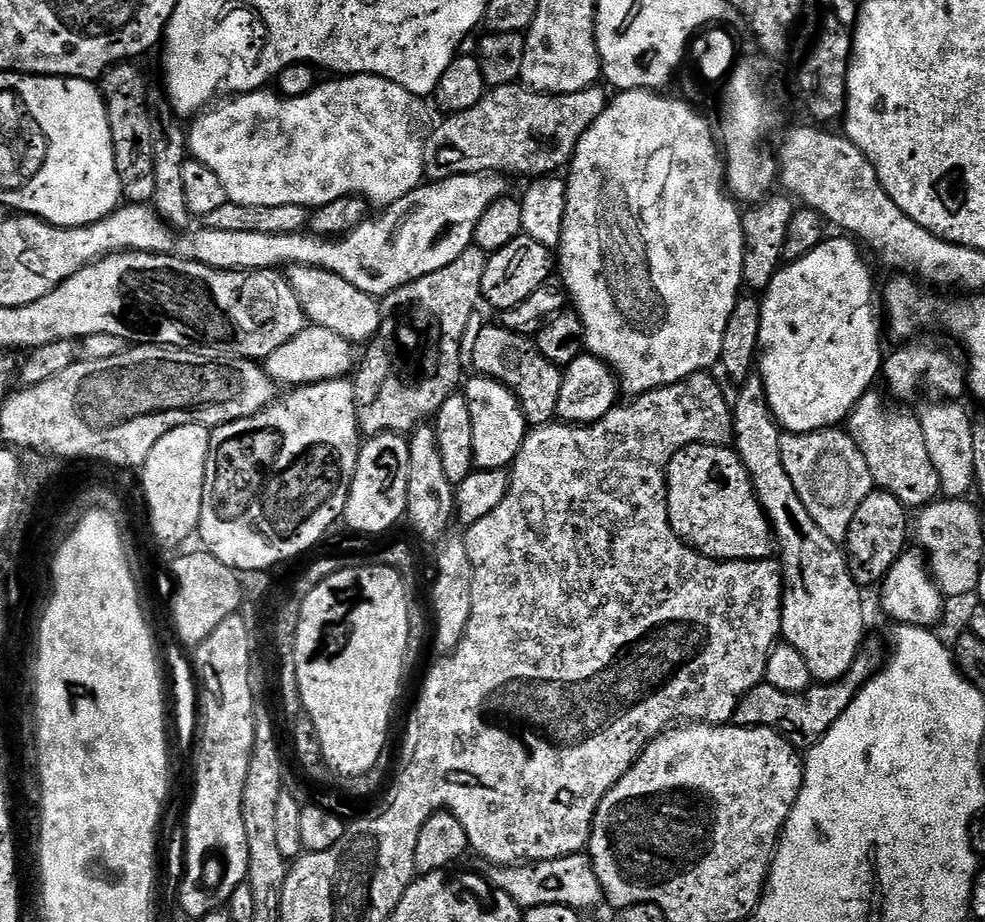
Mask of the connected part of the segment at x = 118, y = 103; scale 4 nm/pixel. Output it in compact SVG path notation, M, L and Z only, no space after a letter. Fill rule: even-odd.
M132 62L108 69L98 87L104 94L104 105L114 142L114 166L118 170L120 195L128 204L151 205L156 199L154 175L154 112L148 108L148 84Z

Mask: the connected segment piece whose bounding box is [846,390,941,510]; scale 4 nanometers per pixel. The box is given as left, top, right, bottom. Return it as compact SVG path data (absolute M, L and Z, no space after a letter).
M869 390L856 404L846 421L846 431L858 446L862 458L866 458L873 485L879 491L894 494L894 498L904 503L905 509L923 509L941 495L941 490L938 470L934 470L930 450L926 448L922 426L913 413L911 416L908 412L896 412L897 405L888 404L889 397L883 391L876 391Z

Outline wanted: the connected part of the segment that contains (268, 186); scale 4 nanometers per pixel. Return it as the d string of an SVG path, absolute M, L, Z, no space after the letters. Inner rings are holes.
M348 74L343 78L332 78L329 84L321 83L313 92L307 92L305 96L281 96L279 91L257 90L255 92L246 92L236 94L231 97L221 108L213 107L203 114L197 115L191 121L192 129L189 127L186 132L186 147L190 153L191 159L202 162L218 174L222 186L226 186L226 194L229 201L233 204L242 206L302 206L309 210L315 210L334 202L343 196L362 196L368 201L369 205L383 210L391 207L406 194L410 194L415 188L419 188L425 183L424 175L424 155L430 135L430 123L428 124L428 108L423 99L410 90L398 86L381 76L369 76L367 74Z

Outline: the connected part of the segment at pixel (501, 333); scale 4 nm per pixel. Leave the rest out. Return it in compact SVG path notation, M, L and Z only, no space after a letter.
M503 326L484 328L472 344L472 364L479 375L502 382L516 395L532 428L543 428L557 419L558 398L564 377L561 369L540 353L535 339L523 332L511 332Z

